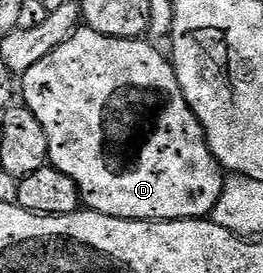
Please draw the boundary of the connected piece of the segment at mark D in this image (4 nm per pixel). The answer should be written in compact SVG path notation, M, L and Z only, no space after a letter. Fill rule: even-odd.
M86 27L76 28L75 34L65 39L65 43L57 47L57 51L49 51L49 55L41 59L41 63L33 63L33 67L29 67L29 71L22 74L23 101L31 112L28 114L38 123L41 131L45 131L50 168L64 173L73 181L80 202L90 212L126 221L193 221L206 218L215 210L217 199L223 193L224 170L211 156L211 150L207 148L198 124L187 125L188 107L183 101L183 96L179 94L179 84L175 82L175 70L171 68L170 60L164 54L162 57L153 46L146 45L145 42L146 40L130 37L106 37Z

